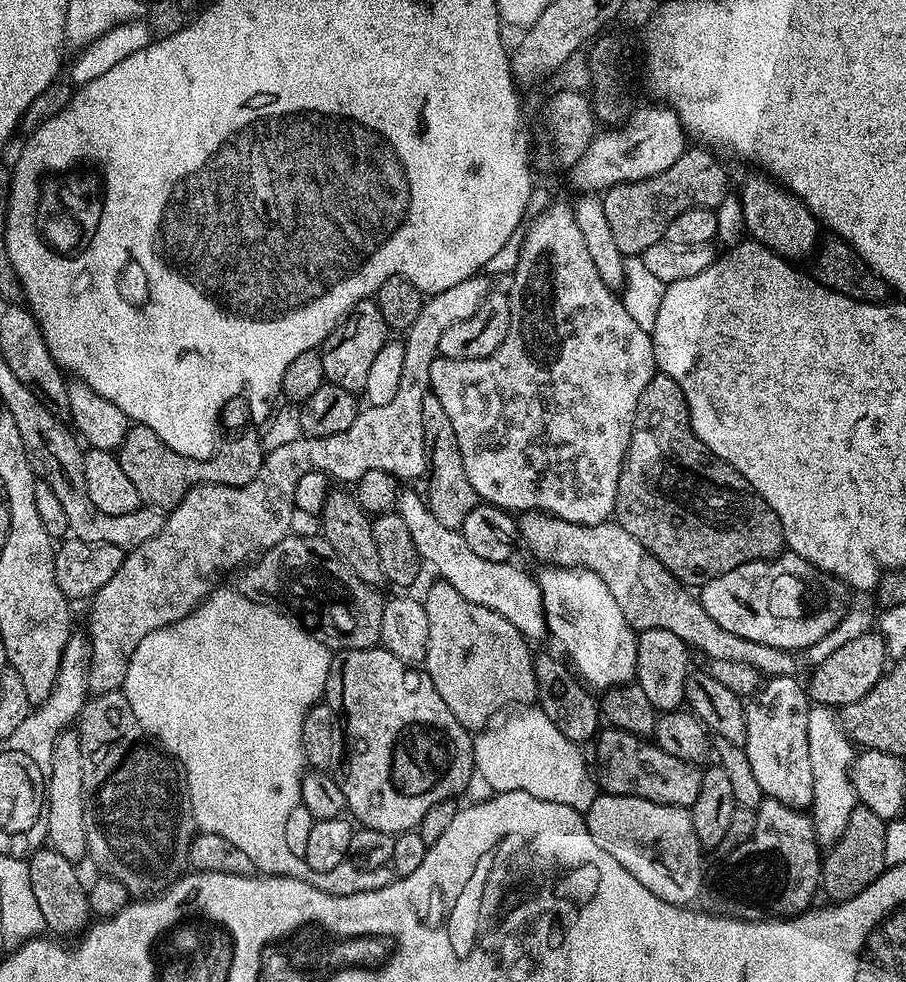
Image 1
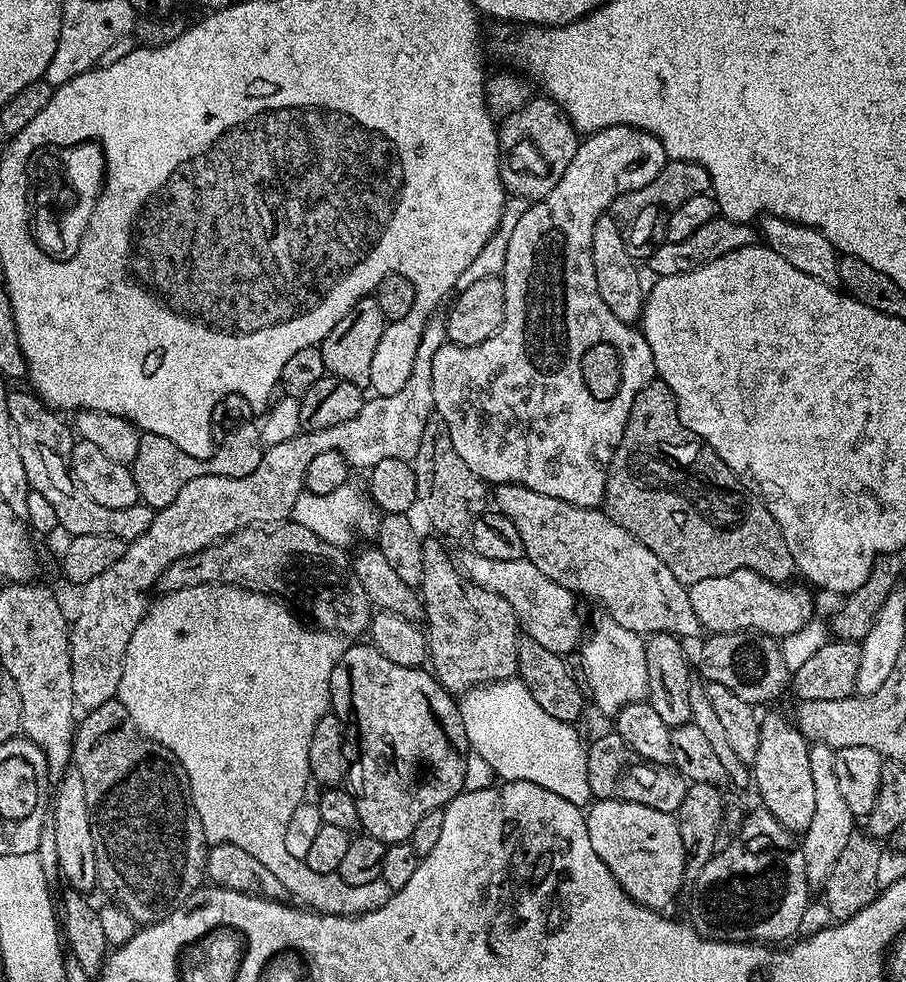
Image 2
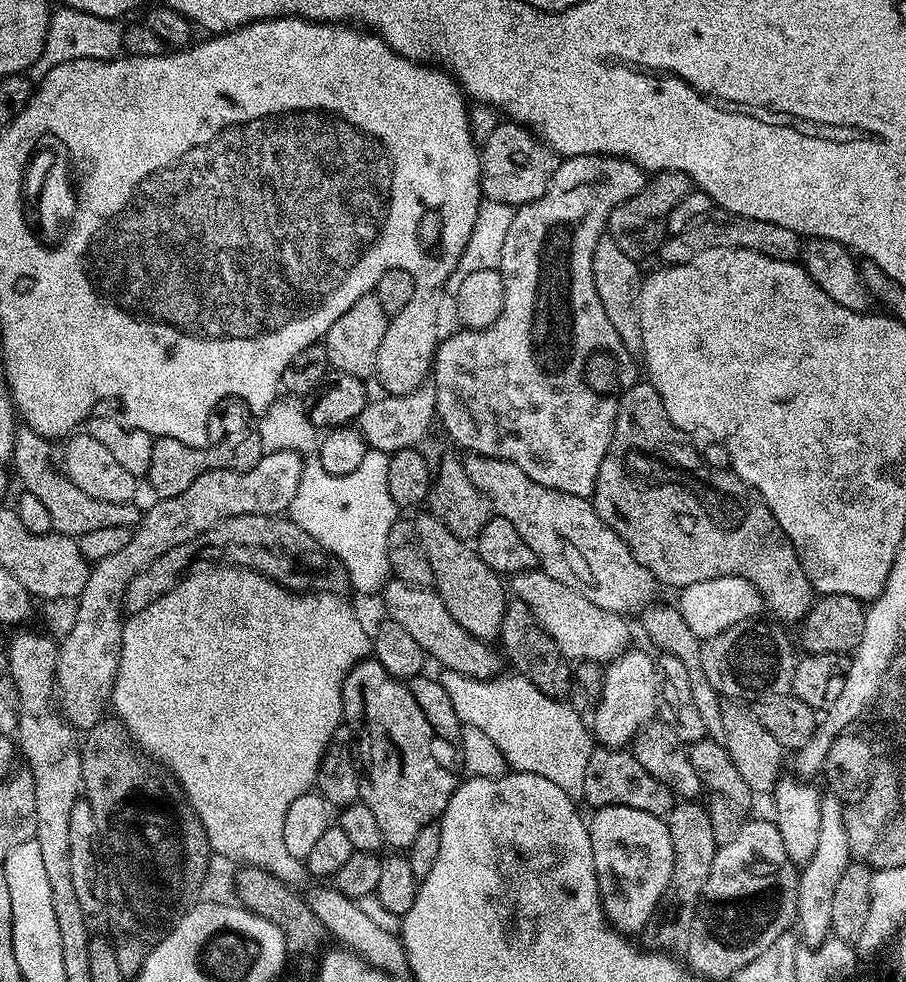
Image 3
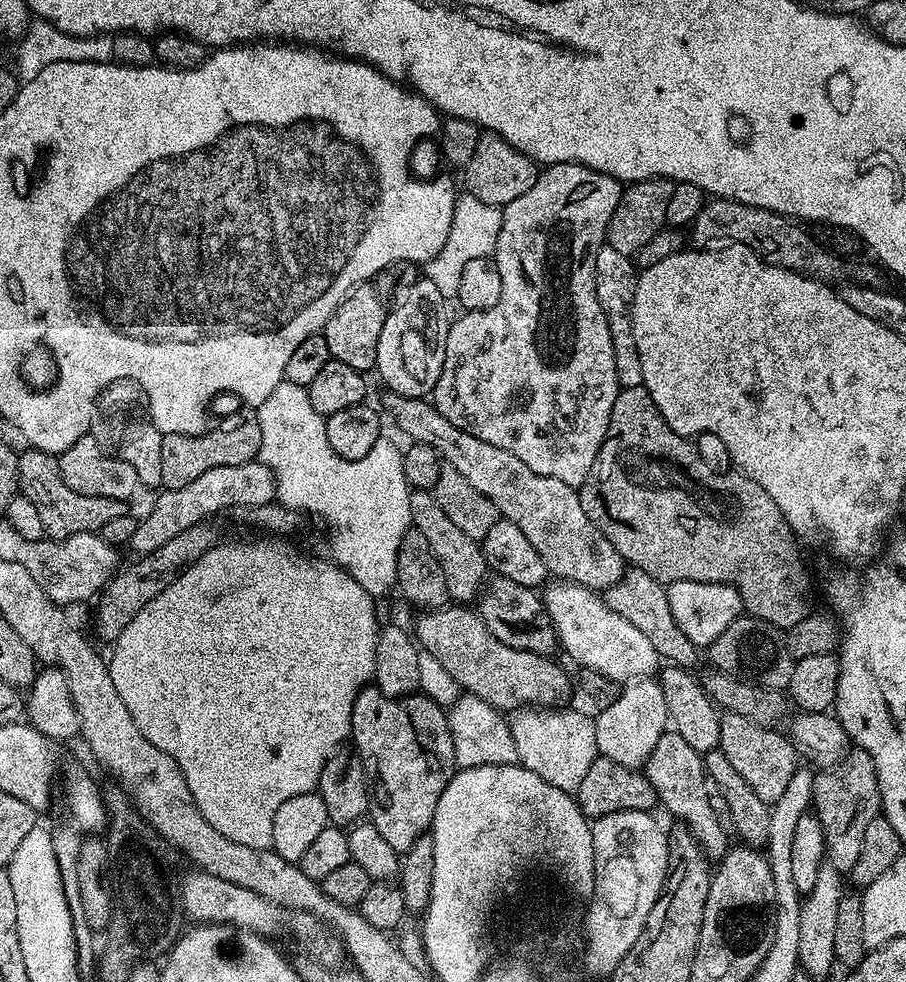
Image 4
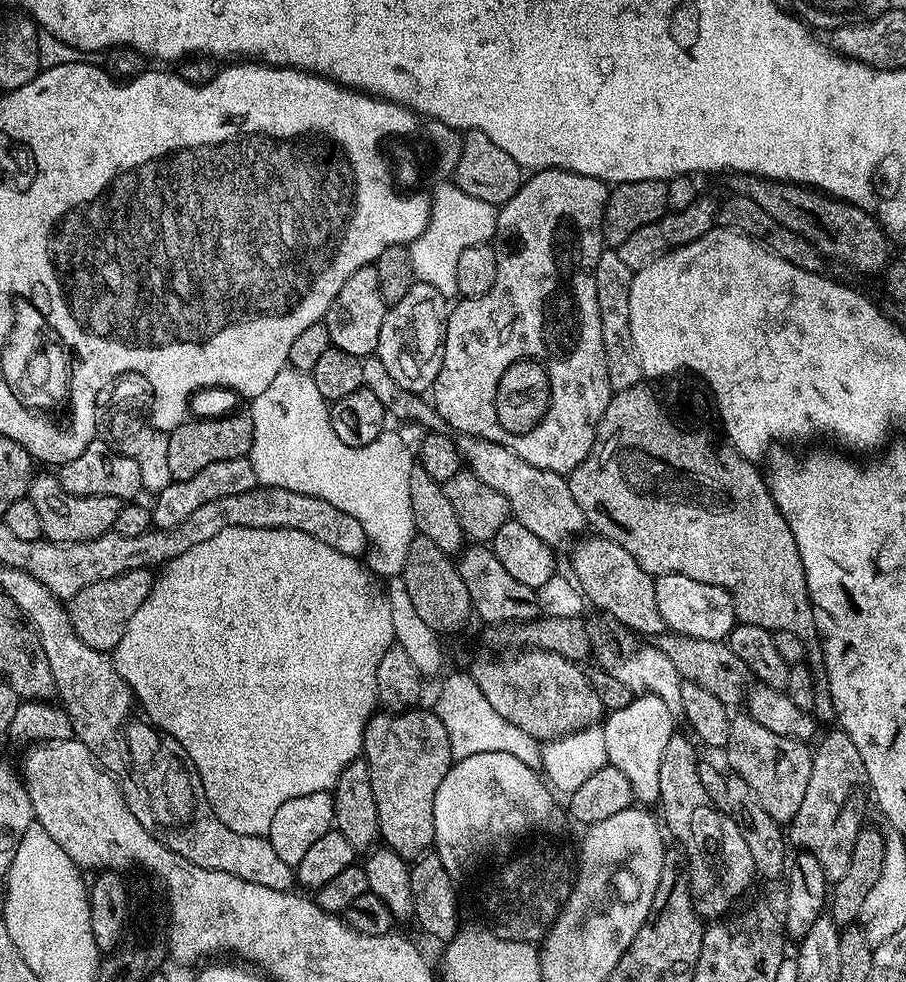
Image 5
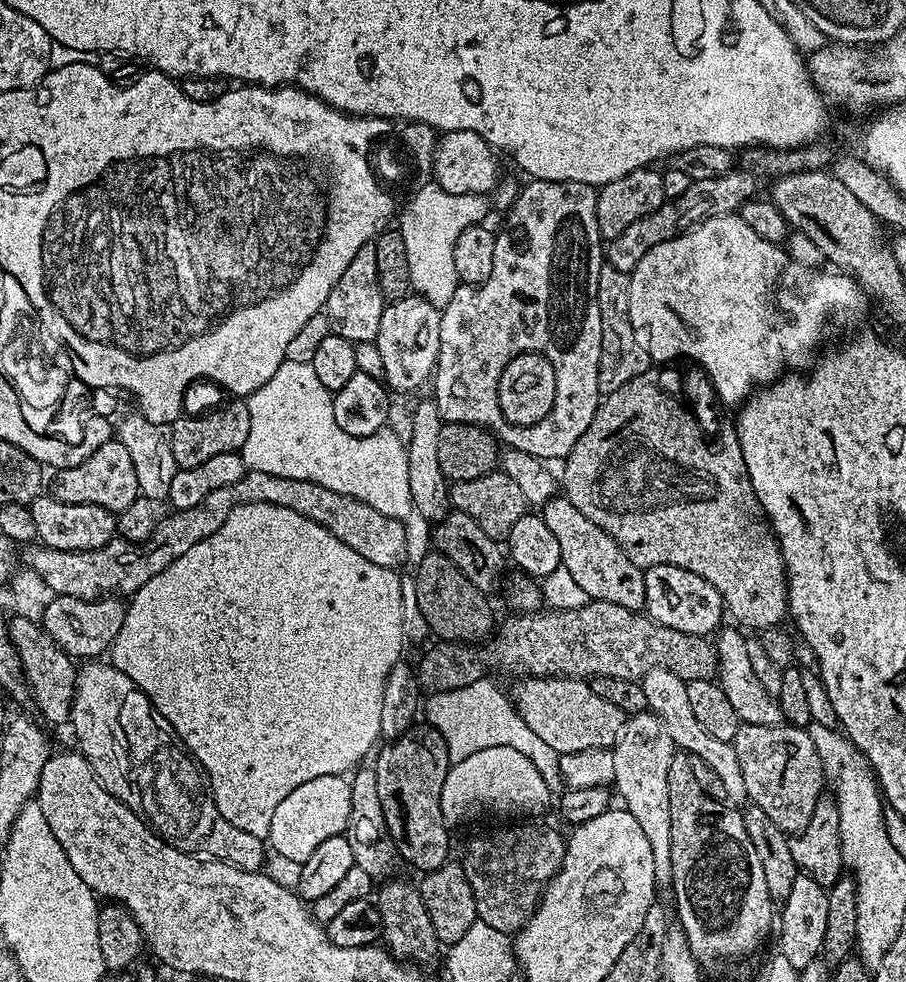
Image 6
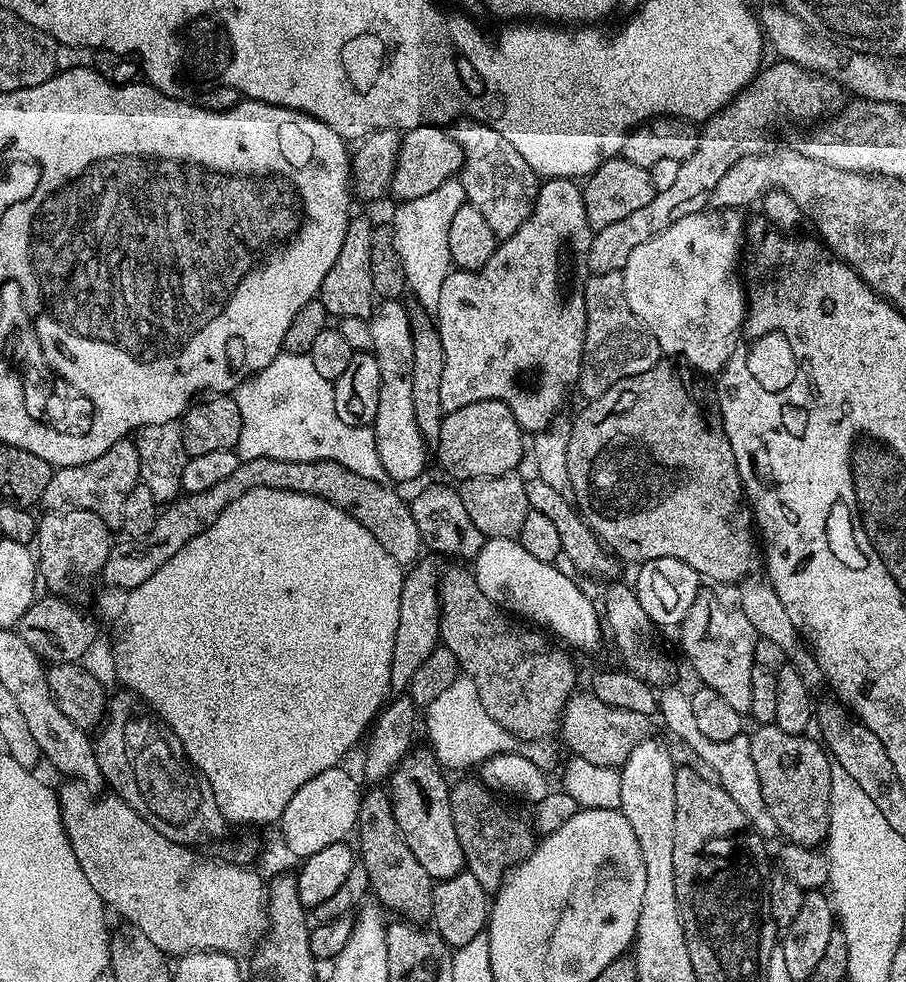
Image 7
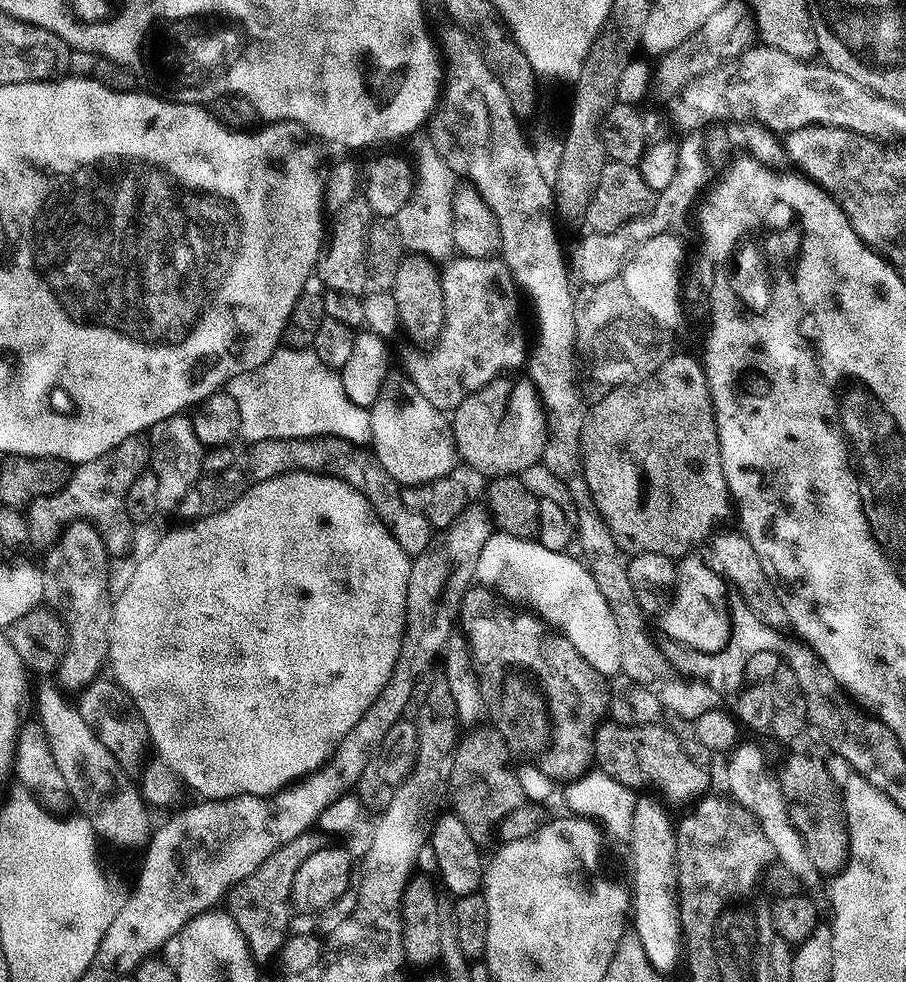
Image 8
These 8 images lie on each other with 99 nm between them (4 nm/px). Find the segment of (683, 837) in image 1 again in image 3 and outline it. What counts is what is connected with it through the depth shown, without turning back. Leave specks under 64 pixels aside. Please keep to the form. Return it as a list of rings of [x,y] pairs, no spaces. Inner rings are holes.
[[[606,806],[591,813],[588,833],[594,850],[594,870],[600,883],[600,897],[608,923],[618,932],[633,934],[649,927],[650,921],[661,907],[660,899],[669,891],[674,870],[674,846],[670,846],[670,830],[661,817],[646,810],[634,810],[630,806]]]

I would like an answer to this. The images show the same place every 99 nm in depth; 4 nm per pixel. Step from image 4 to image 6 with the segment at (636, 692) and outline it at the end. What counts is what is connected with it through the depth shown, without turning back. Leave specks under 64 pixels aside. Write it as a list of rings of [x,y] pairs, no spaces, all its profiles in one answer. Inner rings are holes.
[[[651,711],[629,715],[624,721],[624,729],[616,737],[611,749],[614,760],[614,788],[622,799],[623,807],[634,814],[642,834],[650,842],[654,856],[654,874],[657,881],[669,879],[672,871],[670,862],[670,786],[666,786],[666,774],[670,774],[670,762],[674,755],[674,745],[666,726]]]

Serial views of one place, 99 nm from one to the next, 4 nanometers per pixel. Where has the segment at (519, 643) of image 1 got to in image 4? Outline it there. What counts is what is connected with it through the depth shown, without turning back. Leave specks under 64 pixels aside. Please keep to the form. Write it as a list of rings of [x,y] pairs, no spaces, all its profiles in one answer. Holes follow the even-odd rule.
[[[410,491],[410,518],[412,527],[425,536],[434,558],[438,558],[438,566],[442,566],[442,574],[446,574],[449,597],[456,602],[475,601],[490,572],[488,563],[484,560],[483,547],[477,541],[466,538],[466,534],[462,534],[462,530],[458,530],[458,526],[454,526],[454,522],[450,522],[450,518],[442,510],[442,506],[438,506],[431,491]]]

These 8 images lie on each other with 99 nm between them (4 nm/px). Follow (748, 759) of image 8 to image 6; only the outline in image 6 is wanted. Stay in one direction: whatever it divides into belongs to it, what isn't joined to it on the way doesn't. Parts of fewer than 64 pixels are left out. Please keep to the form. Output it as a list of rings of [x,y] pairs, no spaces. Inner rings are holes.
[[[655,668],[650,670],[642,679],[642,685],[646,694],[646,702],[653,716],[663,722],[666,730],[670,734],[673,745],[679,751],[687,752],[689,756],[701,759],[707,766],[719,775],[719,780],[726,786],[728,800],[732,802],[742,802],[748,800],[748,791],[746,782],[742,782],[742,766],[738,766],[738,754],[732,748],[731,744],[718,742],[718,738],[710,738],[706,734],[698,718],[694,718],[690,698],[686,695],[688,689],[686,681],[678,678],[678,674],[670,674],[670,670],[665,668]]]

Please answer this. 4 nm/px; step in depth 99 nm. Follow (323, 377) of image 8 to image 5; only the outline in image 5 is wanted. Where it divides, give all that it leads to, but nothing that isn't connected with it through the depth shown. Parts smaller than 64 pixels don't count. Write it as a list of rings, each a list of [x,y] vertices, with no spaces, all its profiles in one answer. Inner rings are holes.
[[[285,367],[262,390],[262,394],[251,397],[250,415],[254,422],[254,442],[246,459],[254,466],[257,485],[266,488],[281,488],[298,494],[306,494],[325,500],[342,512],[354,518],[368,536],[372,549],[367,557],[368,568],[376,576],[391,578],[403,573],[406,554],[410,542],[418,535],[414,522],[414,510],[410,510],[410,474],[414,467],[414,456],[408,453],[404,440],[396,432],[385,430],[361,448],[351,448],[343,444],[334,434],[329,401],[318,394],[311,375],[306,372],[295,372]]]

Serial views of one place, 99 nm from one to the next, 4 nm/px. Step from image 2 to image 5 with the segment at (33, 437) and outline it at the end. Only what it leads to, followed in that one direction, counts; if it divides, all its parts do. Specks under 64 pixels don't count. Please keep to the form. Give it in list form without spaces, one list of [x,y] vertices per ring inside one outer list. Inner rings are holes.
[[[44,470],[44,473],[33,475],[32,484],[28,487],[27,499],[34,502],[38,515],[42,521],[43,539],[52,541],[53,544],[73,544],[86,542],[107,532],[113,531],[118,522],[118,514],[122,501],[109,496],[79,496],[70,494],[60,484],[59,475]]]

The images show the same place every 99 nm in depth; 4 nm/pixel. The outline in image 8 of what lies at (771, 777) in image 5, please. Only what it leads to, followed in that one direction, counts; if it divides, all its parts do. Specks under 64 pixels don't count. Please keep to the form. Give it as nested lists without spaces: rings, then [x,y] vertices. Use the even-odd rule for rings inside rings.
[[[804,752],[785,758],[780,772],[778,768],[778,779],[788,804],[790,822],[794,830],[800,832],[802,842],[806,842],[806,854],[810,854],[810,862],[814,862],[817,873],[839,872],[848,857],[848,824],[844,820],[844,801],[838,780],[818,757]]]

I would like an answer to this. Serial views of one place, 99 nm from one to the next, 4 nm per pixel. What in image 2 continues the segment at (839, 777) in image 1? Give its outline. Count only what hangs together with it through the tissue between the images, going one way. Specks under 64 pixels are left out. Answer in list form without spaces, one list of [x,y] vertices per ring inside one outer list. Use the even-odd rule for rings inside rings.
[[[812,744],[808,753],[810,775],[814,777],[814,818],[802,833],[802,847],[806,858],[806,878],[813,889],[820,890],[830,878],[830,870],[834,870],[834,862],[838,862],[842,850],[846,850],[846,842],[850,842],[854,835],[854,817],[838,787],[838,774],[834,770],[836,752],[825,744]]]

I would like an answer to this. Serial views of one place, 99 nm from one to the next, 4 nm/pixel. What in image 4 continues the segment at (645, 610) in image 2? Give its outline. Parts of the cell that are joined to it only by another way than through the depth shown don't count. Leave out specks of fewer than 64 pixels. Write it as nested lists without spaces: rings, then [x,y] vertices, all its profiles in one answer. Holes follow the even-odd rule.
[[[391,390],[384,392],[381,409],[386,414],[388,412],[399,430],[408,436],[407,439],[431,446],[449,467],[462,474],[470,486],[485,494],[503,519],[514,522],[514,526],[518,526],[518,530],[530,538],[534,550],[542,554],[542,562],[546,562],[553,577],[591,590],[609,588],[624,577],[626,562],[596,529],[594,522],[586,518],[577,489],[567,486],[558,478],[534,474],[510,451],[460,430],[448,418],[443,418],[431,401],[421,397],[400,396]]]

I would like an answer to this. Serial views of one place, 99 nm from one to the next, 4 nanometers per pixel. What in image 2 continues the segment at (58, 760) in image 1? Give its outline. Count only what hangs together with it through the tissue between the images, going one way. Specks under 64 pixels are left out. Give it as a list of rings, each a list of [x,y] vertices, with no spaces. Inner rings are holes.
[[[69,767],[59,777],[54,788],[54,805],[51,807],[50,823],[54,826],[54,838],[58,842],[58,866],[62,880],[74,892],[92,894],[97,891],[98,862],[94,854],[94,834],[90,826],[90,810],[86,810],[86,785],[82,782],[79,767]]]

